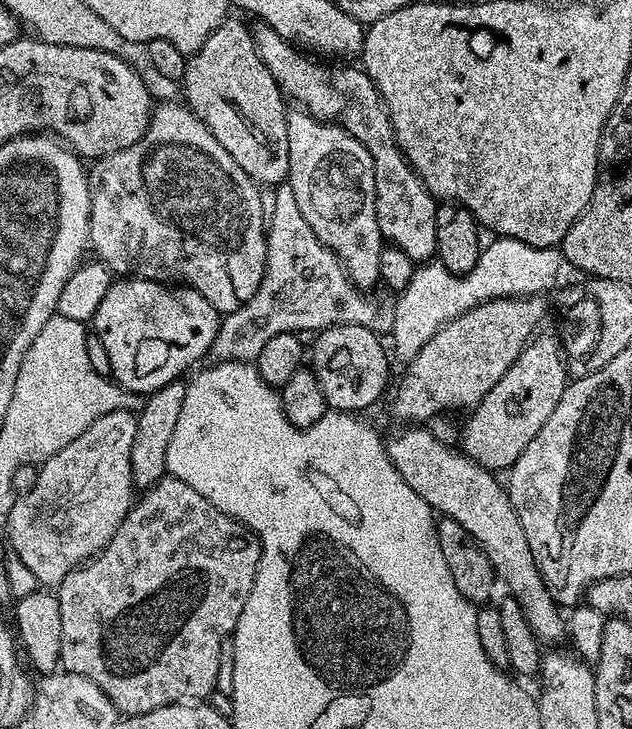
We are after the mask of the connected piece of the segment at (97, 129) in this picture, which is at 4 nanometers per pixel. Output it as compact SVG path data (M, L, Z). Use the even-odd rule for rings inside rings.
M76 48L76 140L68 147L77 156L95 162L126 146L134 146L152 121L154 101L142 78L122 58L102 50Z

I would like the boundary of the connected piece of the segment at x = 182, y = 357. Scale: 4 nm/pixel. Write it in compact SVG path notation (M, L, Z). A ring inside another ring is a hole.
M120 278L112 282L90 324L91 327L96 327L96 336L104 347L111 379L123 391L125 388L128 392L144 392L143 394L154 393L172 381L179 381L191 364L201 363L199 360L211 350L216 335L219 332L221 335L222 332L221 313L210 306L202 294L187 286L169 286L158 280L139 278Z

